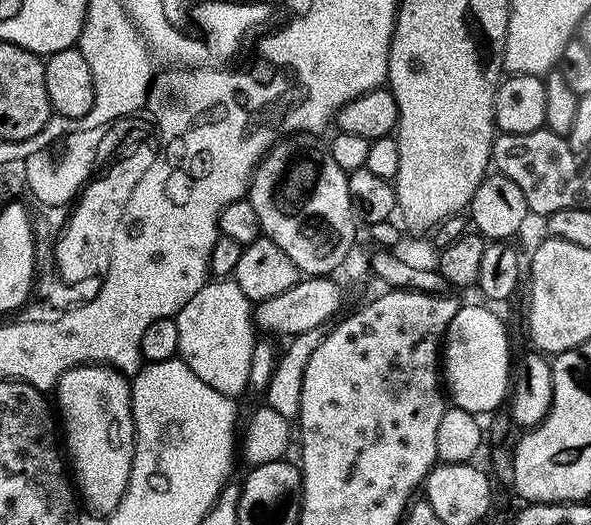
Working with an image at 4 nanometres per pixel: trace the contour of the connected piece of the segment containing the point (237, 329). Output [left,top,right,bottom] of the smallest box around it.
[175,279,257,398]

